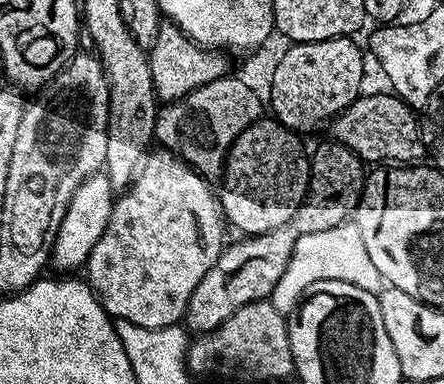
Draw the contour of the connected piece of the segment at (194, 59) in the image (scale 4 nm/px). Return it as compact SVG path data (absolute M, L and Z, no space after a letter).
M162 23L158 26L158 38L153 45L149 46L148 56L152 67L152 83L154 84L154 94L162 103L178 103L178 100L189 98L192 91L196 91L204 83L212 83L216 79L227 76L231 72L230 61L225 52L209 47L197 45L190 36L173 23Z

